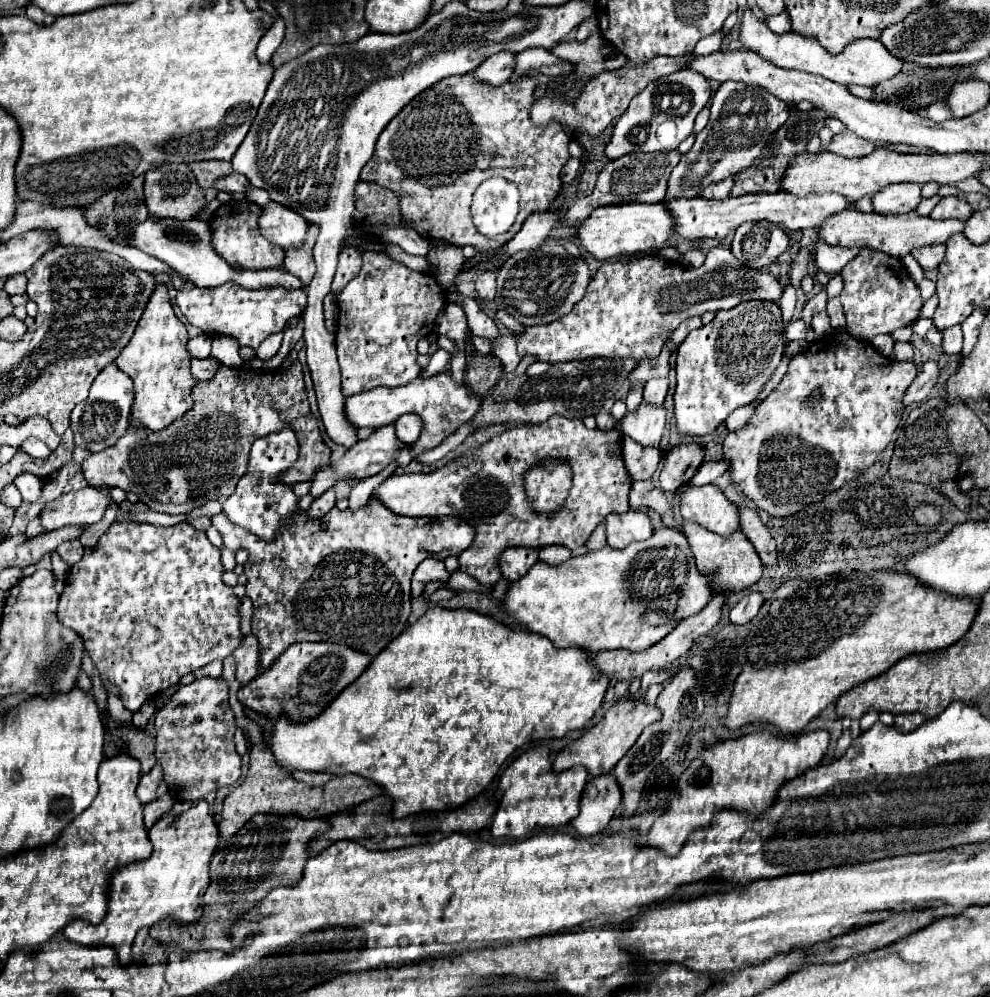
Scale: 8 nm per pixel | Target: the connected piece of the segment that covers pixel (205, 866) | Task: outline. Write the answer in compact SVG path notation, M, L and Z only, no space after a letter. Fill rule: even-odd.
M201 799L185 813L167 811L149 831L153 853L145 861L117 867L109 881L109 907L99 925L71 921L65 939L85 946L111 946L122 965L132 960L132 945L141 927L155 925L163 915L173 915L183 923L193 923L203 913L203 895L209 887L209 861L219 845L219 831L209 803Z

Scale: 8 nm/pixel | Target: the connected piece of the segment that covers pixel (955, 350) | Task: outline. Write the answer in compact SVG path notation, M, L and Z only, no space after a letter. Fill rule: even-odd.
M955 325L947 331L943 331L943 351L947 355L959 355L961 353L961 343L963 343L961 325Z

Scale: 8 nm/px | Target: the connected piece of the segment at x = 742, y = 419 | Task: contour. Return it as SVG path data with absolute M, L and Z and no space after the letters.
M745 405L743 409L737 409L735 413L731 413L731 417L727 417L727 429L729 431L741 429L751 419L751 413L755 413L753 405Z

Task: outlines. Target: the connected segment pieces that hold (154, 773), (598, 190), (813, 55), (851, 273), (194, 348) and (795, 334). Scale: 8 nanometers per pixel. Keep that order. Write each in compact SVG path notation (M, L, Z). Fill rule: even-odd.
M155 765L147 775L141 777L137 787L137 797L145 805L147 801L153 801L155 797L163 797L167 793L167 785L163 781L163 771L159 765Z
M667 151L667 153L631 153L623 155L615 161L609 161L597 177L595 189L591 195L577 199L575 205L569 209L567 217L563 219L563 231L575 233L575 225L581 225L583 217L589 217L589 213L601 205L615 205L615 203L631 203L631 201L643 201L643 203L659 203L667 193L667 181L675 165L679 163L681 153Z
M747 9L743 13L743 23L741 23L741 43L755 51L761 53L767 61L775 63L777 67L783 69L797 69L797 71L805 71L811 75L821 75L829 81L841 83L841 85L865 85L865 87L875 87L885 79L895 77L897 73L901 73L905 61L897 59L895 55L887 53L887 49L883 49L883 45L875 39L863 39L863 41L853 41L851 45L847 45L839 55L831 55L827 53L827 49L823 49L817 41L811 41L809 37L799 37L797 33L789 31L783 35L775 35L763 21L759 21L751 9Z
M863 249L849 265L843 267L841 275L845 279L841 303L847 317L847 331L855 339L871 341L879 333L891 333L919 319L925 301L899 259L887 257L875 249ZM899 271L903 271L903 279L899 277Z
M201 333L201 335L193 337L193 339L189 339L187 341L187 351L189 351L189 355L193 359L207 359L209 353L211 353L211 337Z
M791 321L789 327L787 327L787 333L785 337L789 341L797 341L797 339L805 339L805 341L815 341L815 331L811 325L807 325L805 321Z

